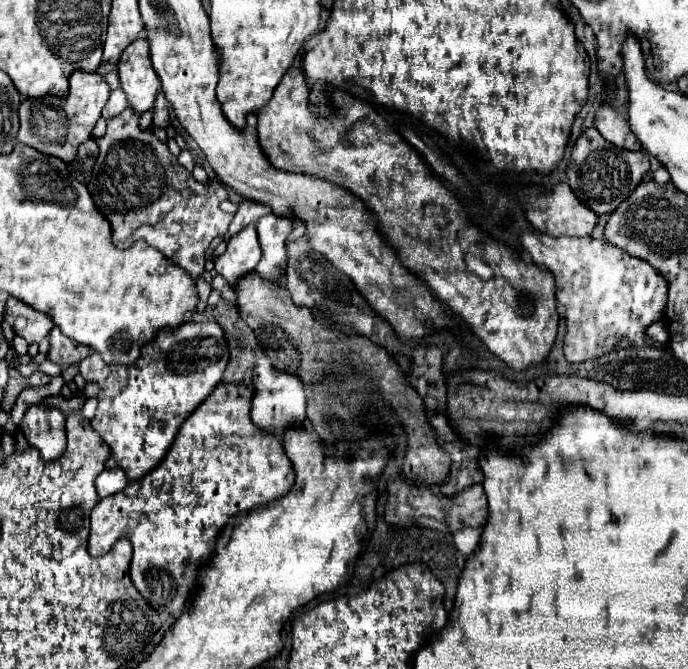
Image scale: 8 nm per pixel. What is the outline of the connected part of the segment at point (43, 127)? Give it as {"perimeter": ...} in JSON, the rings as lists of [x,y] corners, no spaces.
{"perimeter":[[[74,70],[70,76],[70,94],[64,102],[58,100],[24,100],[20,104],[20,132],[18,140],[26,146],[36,148],[38,152],[52,154],[66,164],[76,156],[76,150],[82,142],[92,138],[92,128],[100,118],[100,112],[108,100],[110,88],[100,74],[88,74]]]}

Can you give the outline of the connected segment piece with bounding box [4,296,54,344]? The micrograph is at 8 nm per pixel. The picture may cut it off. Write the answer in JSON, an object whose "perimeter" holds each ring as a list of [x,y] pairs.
{"perimeter":[[[12,296],[6,302],[6,310],[4,310],[4,320],[10,324],[10,328],[14,328],[14,332],[18,336],[22,336],[28,344],[38,344],[44,336],[48,336],[48,332],[52,330],[52,320],[42,314],[36,312],[34,308],[22,304],[20,300],[14,300]]]}

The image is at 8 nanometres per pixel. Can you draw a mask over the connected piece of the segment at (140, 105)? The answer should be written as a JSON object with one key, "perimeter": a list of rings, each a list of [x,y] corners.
{"perimeter":[[[134,40],[118,60],[120,86],[128,96],[128,104],[136,114],[142,114],[154,106],[160,92],[160,80],[150,64],[150,48],[146,40]]]}

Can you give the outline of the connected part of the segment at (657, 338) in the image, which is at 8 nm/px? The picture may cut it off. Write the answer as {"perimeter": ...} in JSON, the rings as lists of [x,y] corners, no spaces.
{"perimeter":[[[658,320],[658,322],[652,322],[648,328],[646,328],[646,336],[658,344],[664,344],[668,342],[668,336],[666,336],[666,324],[664,320]]]}

